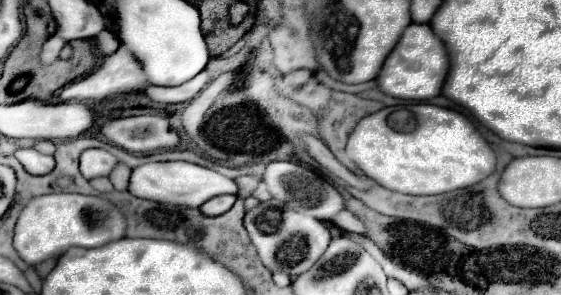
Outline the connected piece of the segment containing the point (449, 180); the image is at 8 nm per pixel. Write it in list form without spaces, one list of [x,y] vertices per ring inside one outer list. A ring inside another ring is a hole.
[[[422,102],[406,108],[416,118],[416,128],[410,132],[392,130],[386,118],[394,108],[382,108],[364,116],[348,134],[346,154],[370,180],[400,194],[444,194],[472,186],[494,172],[496,154],[464,114]]]

